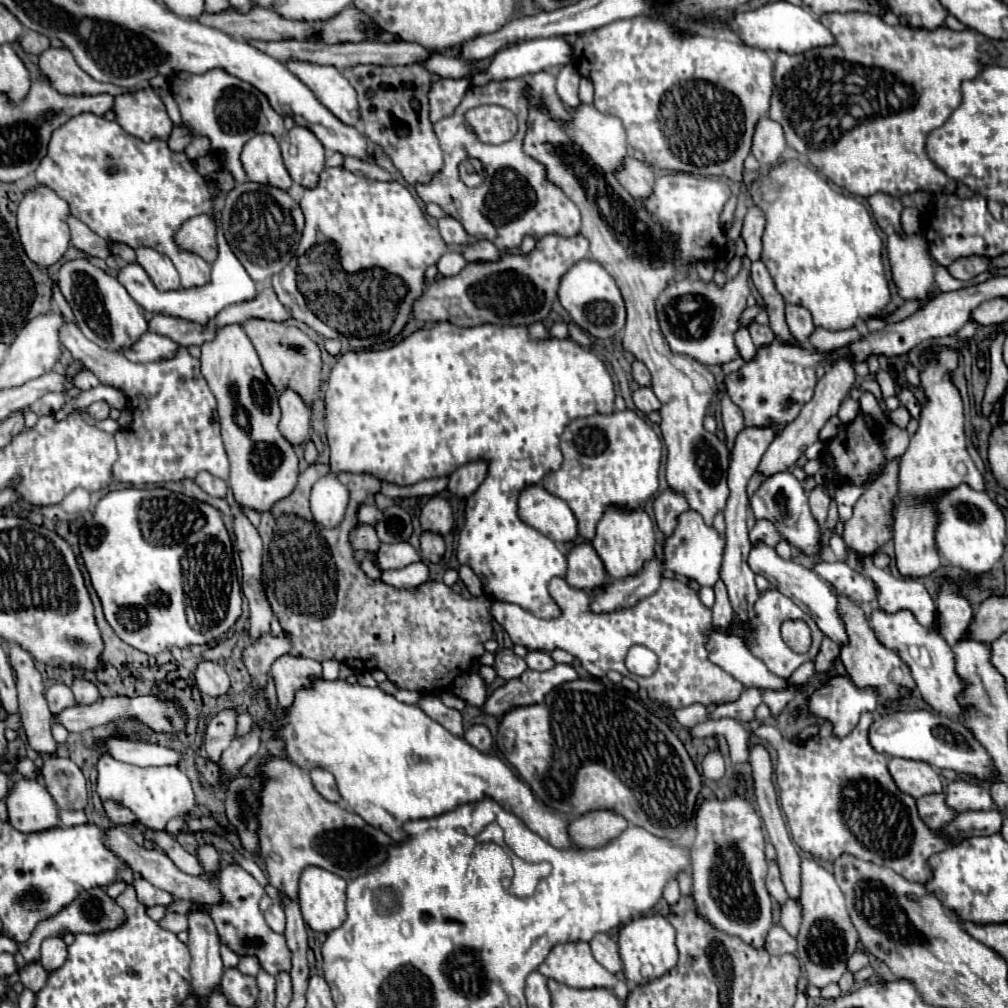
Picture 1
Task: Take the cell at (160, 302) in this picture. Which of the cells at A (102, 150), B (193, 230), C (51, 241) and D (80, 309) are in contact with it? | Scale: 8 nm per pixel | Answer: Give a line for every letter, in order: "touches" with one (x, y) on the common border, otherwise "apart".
A: touches (200, 285)
B: touches (217, 252)
C: apart
D: touches (129, 294)

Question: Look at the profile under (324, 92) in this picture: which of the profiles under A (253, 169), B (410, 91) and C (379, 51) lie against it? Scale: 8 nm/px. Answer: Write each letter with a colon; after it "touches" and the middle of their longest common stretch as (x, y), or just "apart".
A: apart
B: touches (356, 94)
C: touches (314, 63)

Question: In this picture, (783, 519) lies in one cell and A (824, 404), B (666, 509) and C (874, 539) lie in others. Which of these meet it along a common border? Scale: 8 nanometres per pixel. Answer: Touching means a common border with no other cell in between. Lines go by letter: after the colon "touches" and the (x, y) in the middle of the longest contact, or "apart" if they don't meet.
A: touches (777, 472)
B: apart
C: apart

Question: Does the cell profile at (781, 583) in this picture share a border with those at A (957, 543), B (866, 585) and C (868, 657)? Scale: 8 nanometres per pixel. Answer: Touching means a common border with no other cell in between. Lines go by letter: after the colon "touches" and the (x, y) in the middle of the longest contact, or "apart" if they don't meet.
A: apart
B: touches (824, 580)
C: touches (841, 620)

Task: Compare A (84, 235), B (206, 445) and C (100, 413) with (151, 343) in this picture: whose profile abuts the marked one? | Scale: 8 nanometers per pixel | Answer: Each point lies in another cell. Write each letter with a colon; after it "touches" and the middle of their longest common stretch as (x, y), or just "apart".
A: apart
B: touches (148, 361)
C: apart

